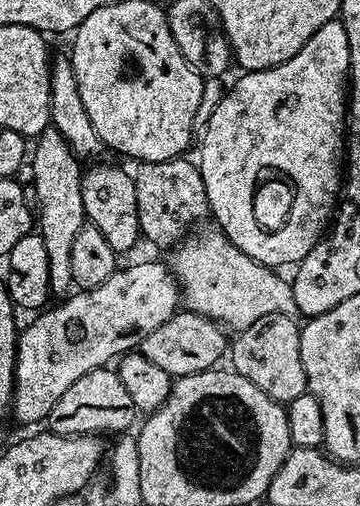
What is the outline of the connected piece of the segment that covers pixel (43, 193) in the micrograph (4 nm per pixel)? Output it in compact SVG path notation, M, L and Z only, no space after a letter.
M47 129L42 135L36 136L34 145L31 147L31 163L33 159L33 191L37 194L35 199L35 215L39 220L39 233L43 237L43 245L47 245L47 265L51 273L50 292L57 297L65 297L70 294L73 287L71 277L71 245L75 241L75 233L87 221L85 210L83 209L83 189L81 188L81 177L83 167L78 156L73 154L73 150L67 145L64 137L54 129Z

